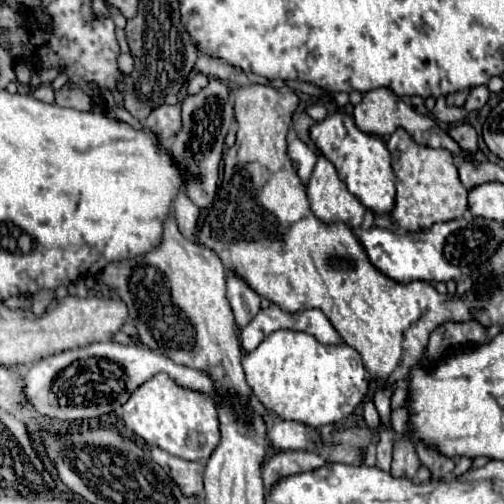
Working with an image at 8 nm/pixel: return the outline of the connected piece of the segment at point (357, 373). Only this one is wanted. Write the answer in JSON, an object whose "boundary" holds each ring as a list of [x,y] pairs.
{"boundary":[[[275,331],[243,359],[247,385],[271,413],[321,429],[347,419],[367,393],[367,371],[361,355],[345,345],[323,345],[313,335]]]}

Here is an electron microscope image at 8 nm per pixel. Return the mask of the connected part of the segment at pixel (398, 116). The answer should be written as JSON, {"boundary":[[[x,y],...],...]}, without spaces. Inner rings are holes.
{"boundary":[[[373,89],[369,93],[363,95],[363,101],[359,105],[355,105],[353,109],[353,117],[355,117],[355,123],[361,131],[365,133],[371,133],[371,135],[379,135],[379,137],[387,137],[391,135],[397,127],[403,127],[407,129],[407,133],[421,145],[429,145],[429,147],[443,147],[447,151],[451,151],[455,157],[457,155],[463,155],[467,159],[467,153],[459,149],[459,145],[437,125],[435,119],[427,117],[427,115],[419,115],[413,107],[405,105],[397,95],[393,95],[393,91],[389,89]],[[423,133],[429,133],[427,137]]]}

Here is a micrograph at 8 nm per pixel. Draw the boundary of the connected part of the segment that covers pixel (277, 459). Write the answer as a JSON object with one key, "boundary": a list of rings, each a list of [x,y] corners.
{"boundary":[[[287,451],[287,453],[275,453],[269,461],[263,463],[263,483],[267,489],[283,477],[293,475],[301,471],[313,471],[325,463],[323,457],[319,457],[313,451]]]}

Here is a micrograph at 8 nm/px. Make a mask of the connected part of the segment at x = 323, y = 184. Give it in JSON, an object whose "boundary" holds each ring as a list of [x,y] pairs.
{"boundary":[[[319,155],[307,183],[307,197],[313,213],[325,223],[343,221],[355,229],[361,225],[363,215],[367,213],[365,205],[353,193],[349,193],[333,163],[323,155]]]}

